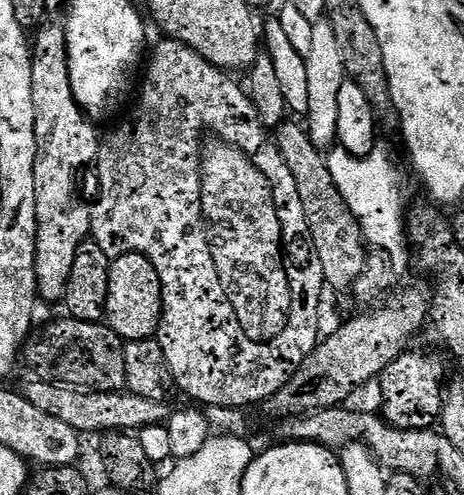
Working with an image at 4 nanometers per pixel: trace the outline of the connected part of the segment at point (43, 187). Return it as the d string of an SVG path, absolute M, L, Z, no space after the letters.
M62 27L42 28L33 41L33 107L36 116L37 132L37 165L35 180L37 181L37 289L39 298L55 305L62 300L69 285L69 273L73 273L73 260L77 257L77 249L88 242L91 234L91 207L83 204L79 196L79 171L94 164L99 155L100 135L97 135L96 124L86 116L76 97L73 95L71 77L68 69L67 34Z

